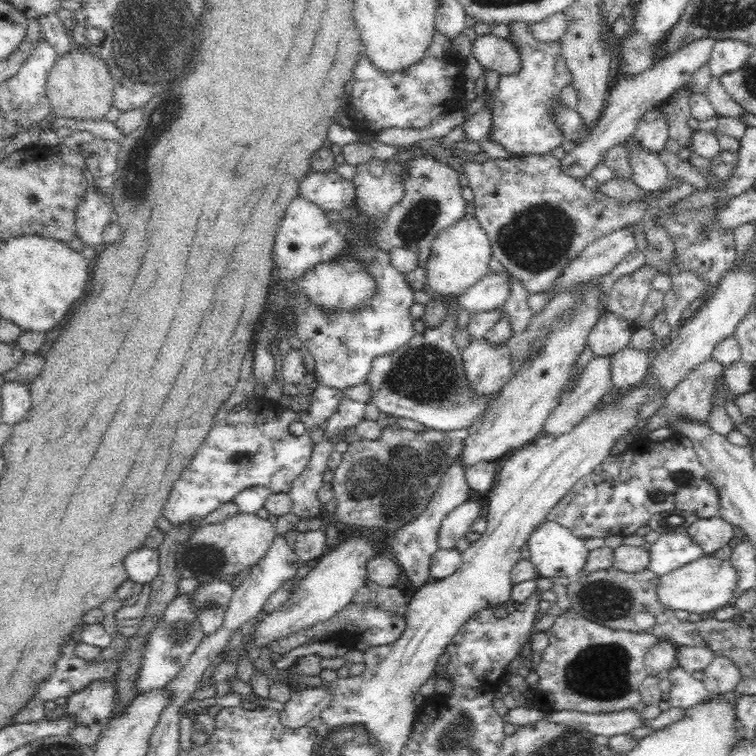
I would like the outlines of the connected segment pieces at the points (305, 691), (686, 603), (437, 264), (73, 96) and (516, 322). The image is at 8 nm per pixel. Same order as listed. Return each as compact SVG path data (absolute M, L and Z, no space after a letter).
M329 686L296 688L292 690L290 700L285 702L284 710L279 712L280 721L288 729L307 726L331 705L332 699Z
M715 553L703 554L683 567L659 578L657 593L659 601L672 610L686 610L694 618L710 615L717 609L731 606L739 581L737 570L729 558L718 558Z
M466 213L436 236L426 264L427 285L440 296L460 297L470 286L490 273L489 263L492 257L491 242L486 231L475 216Z
M72 43L68 52L57 54L56 62L48 70L46 94L56 117L104 118L113 104L112 77L107 64L101 58Z
M511 276L509 286L510 295L508 295L508 299L503 305L502 310L508 316L508 319L510 319L512 331L522 332L528 327L533 316L532 309L530 309L527 300L529 293L519 278Z

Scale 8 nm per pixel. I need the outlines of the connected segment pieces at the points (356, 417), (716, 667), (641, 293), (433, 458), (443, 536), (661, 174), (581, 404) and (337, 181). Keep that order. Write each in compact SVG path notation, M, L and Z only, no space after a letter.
M345 396L338 405L336 412L322 428L324 434L332 437L334 434L347 433L355 424L365 418L366 403L352 400Z
M715 656L704 670L703 683L712 696L732 695L741 679L741 670L727 656Z
M648 263L622 276L610 292L608 311L632 323L640 318L644 302L652 290L652 280L656 276L660 276L660 271Z
M394 424L383 428L376 440L361 439L349 444L331 482L333 499L338 502L338 524L394 532L413 522L429 505L443 474L462 452L468 435L467 429L441 431L424 427L416 430Z
M466 500L448 513L442 520L438 535L439 548L452 548L459 538L465 536L472 524L480 518L482 504L478 500Z
M634 149L631 152L631 167L633 181L647 193L662 189L671 177L657 152Z
M608 354L608 356L594 356L588 361L586 366L582 369L577 385L574 387L574 392L570 394L563 394L559 399L558 406L552 410L548 415L548 418L544 420L542 424L542 430L540 435L552 435L554 437L568 434L572 432L572 429L583 423L583 420L596 412L602 405L604 400L614 393L615 385L612 381L612 370L611 370L611 356L614 354Z
M335 169L314 172L309 170L299 184L298 195L317 204L323 211L343 211L352 206L355 188L350 180L341 177Z

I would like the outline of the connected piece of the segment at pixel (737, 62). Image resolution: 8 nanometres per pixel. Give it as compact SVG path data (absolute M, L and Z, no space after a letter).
M735 39L716 41L708 62L711 74L721 77L723 74L742 68L753 48L748 43Z

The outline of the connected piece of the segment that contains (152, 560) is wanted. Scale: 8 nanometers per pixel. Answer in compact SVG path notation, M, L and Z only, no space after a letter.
M138 548L134 552L130 552L124 560L127 575L132 582L150 582L156 578L159 572L160 553L157 548Z

